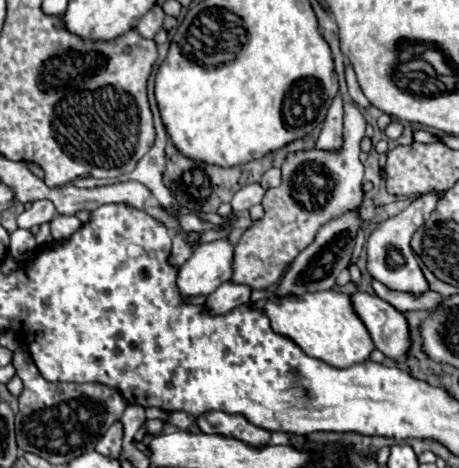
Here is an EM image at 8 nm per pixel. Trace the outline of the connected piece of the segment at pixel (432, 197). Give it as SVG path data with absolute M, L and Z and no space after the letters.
M430 192L424 194L420 198L416 198L408 208L404 208L402 212L398 212L392 218L386 218L382 222L376 224L376 228L372 230L372 234L368 236L368 274L382 282L384 286L392 288L392 290L400 290L400 292L412 292L412 294L422 294L428 290L428 282L420 270L420 264L416 260L416 254L410 246L412 234L424 224L424 218L428 218L432 214L432 210L436 208L436 202L440 200L442 192Z

